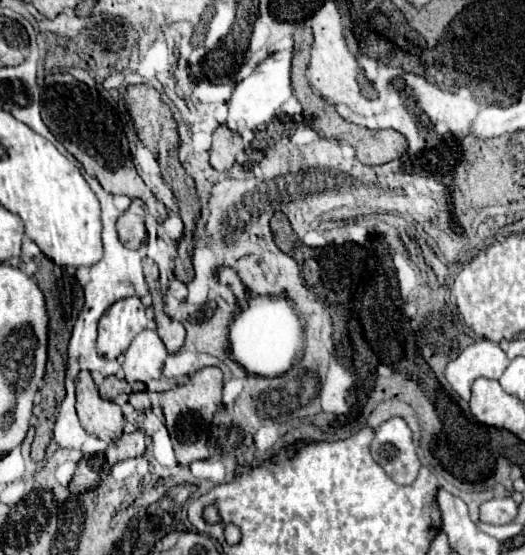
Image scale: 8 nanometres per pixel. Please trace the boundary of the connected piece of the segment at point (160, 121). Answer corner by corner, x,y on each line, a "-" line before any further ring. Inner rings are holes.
137,84
129,86
125,94
125,106
133,118
135,130
139,140
157,156
158,162
163,172
163,178
172,188
174,195
178,199
180,217
184,224
184,237
193,238
196,223
201,214
201,202
196,193
193,179
186,173
178,159
178,148
180,138
177,131
177,122
173,120
171,108
161,100
159,92
147,84
-
159,148
159,152
157,152

